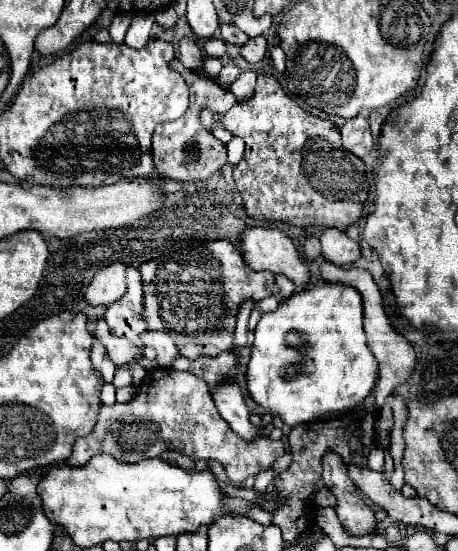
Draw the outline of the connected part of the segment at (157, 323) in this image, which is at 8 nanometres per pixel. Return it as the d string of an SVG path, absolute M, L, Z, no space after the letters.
M228 240L202 242L196 250L172 254L166 260L140 264L144 282L144 320L148 330L170 332L186 358L218 356L232 350L236 314L246 300L258 302L274 294L274 274L248 268L240 250Z

